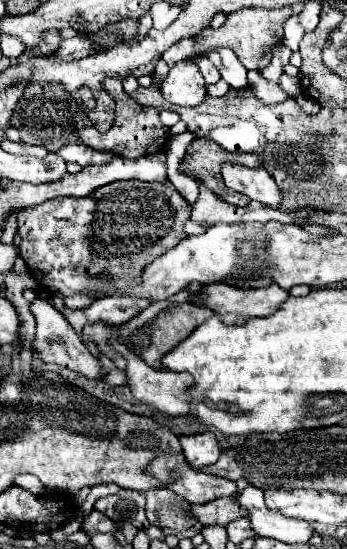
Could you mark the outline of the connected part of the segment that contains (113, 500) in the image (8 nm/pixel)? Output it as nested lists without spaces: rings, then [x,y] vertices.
[[[120,489],[116,495],[108,495],[96,501],[96,511],[104,513],[116,523],[132,523],[138,529],[148,529],[150,523],[144,515],[144,493]]]

